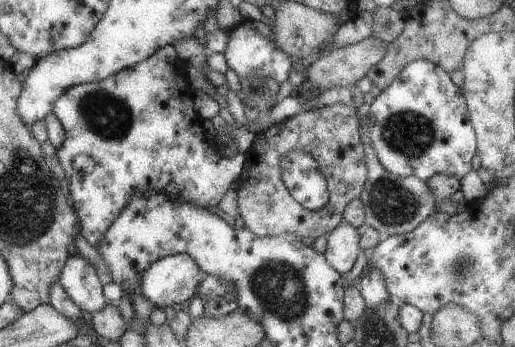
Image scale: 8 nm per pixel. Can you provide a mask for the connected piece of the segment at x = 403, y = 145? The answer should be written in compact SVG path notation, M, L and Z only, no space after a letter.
M414 59L400 69L392 82L369 105L368 138L380 166L397 177L415 176L425 181L432 175L453 176L460 180L471 169L476 137L461 88L456 87L440 66L424 59Z

